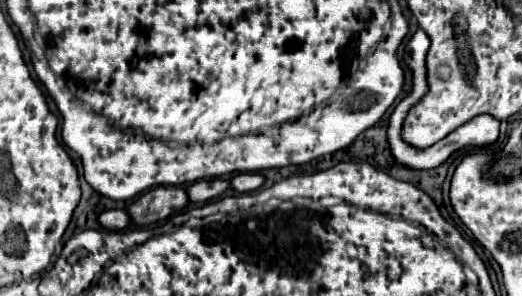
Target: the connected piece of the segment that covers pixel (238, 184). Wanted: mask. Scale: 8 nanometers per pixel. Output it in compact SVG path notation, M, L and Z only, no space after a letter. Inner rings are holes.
M238 174L230 180L230 188L236 192L254 192L260 188L264 178L260 174Z

